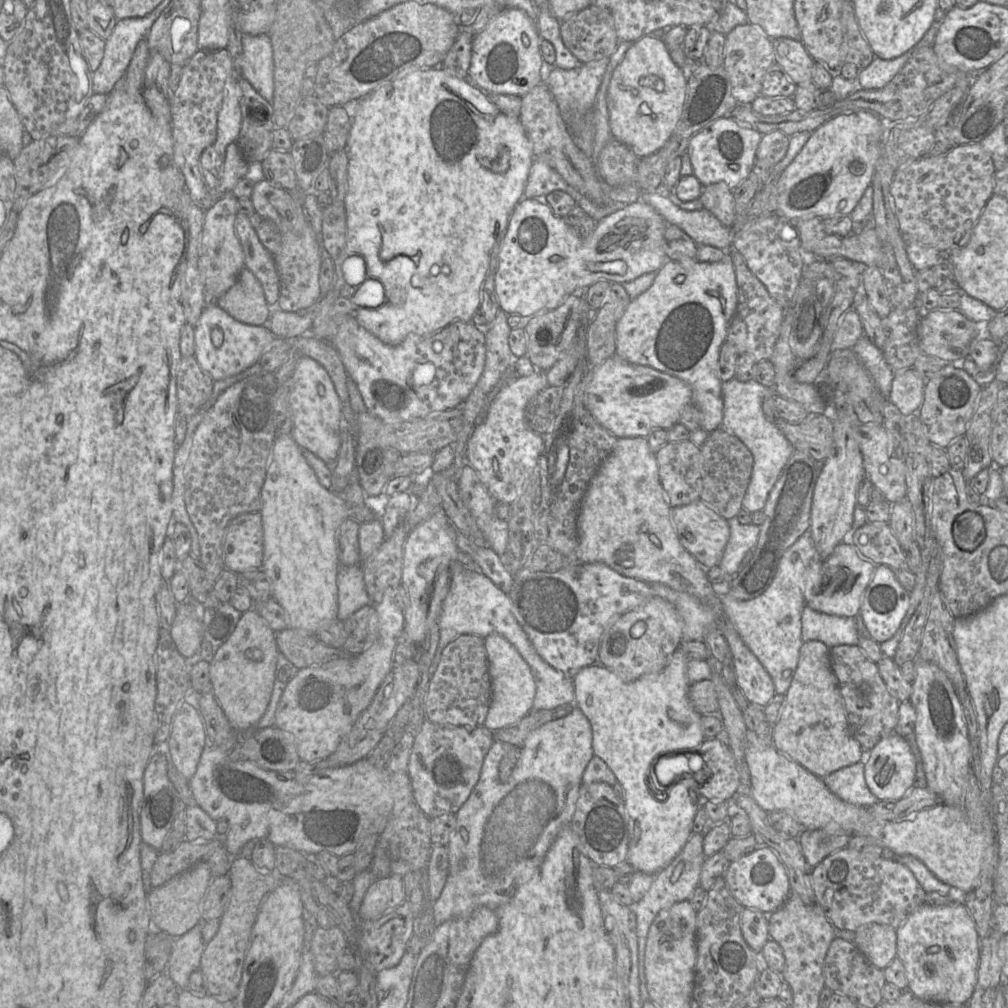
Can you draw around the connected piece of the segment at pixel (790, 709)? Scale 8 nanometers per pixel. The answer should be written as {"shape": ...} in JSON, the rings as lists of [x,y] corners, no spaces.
{"shape":[[[818,640],[802,643],[792,683],[779,719],[772,727],[773,746],[819,778],[858,762],[865,764],[869,758],[869,753],[863,752],[848,725],[829,650]]]}

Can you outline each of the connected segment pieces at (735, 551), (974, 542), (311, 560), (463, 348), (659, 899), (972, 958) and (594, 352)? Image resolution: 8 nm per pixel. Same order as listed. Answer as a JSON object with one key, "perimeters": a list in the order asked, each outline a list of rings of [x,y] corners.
{"perimeters":[[[[736,517],[727,520],[729,538],[718,566],[727,574],[735,575],[744,560],[755,547],[760,527],[754,524],[740,524]]],[[[970,510],[953,523],[953,539],[956,545],[964,551],[975,550],[984,540],[986,530],[982,516]]],[[[290,434],[276,435],[261,488],[263,526],[263,558],[261,570],[267,576],[271,597],[285,610],[289,627],[315,634],[323,625],[337,618],[337,573],[339,560],[336,550],[336,530],[348,517],[359,524],[377,519],[365,506],[349,505],[340,494],[324,488],[307,463],[302,448]]],[[[348,316],[339,325],[336,334],[331,338],[330,344],[337,350],[348,376],[355,382],[362,396],[366,411],[384,420],[385,422],[403,422],[419,417],[425,417],[432,413],[446,411],[455,407],[462,407],[462,404],[470,395],[471,391],[480,379],[486,361],[486,334],[479,330],[472,322],[456,321],[432,334],[419,335],[408,334],[402,342],[397,345],[389,345],[382,342],[375,335],[360,326],[354,316]]],[[[701,833],[690,835],[680,853],[665,869],[656,874],[653,883],[644,897],[633,906],[636,915],[636,933],[638,940],[638,977],[642,1003],[650,1000],[647,990],[644,966],[645,947],[649,928],[661,910],[668,908],[675,903],[688,900],[693,894],[695,888],[699,886],[700,871],[702,864],[706,859],[703,853],[703,840],[704,836]]],[[[923,904],[896,929],[896,934],[897,958],[904,965],[908,991],[928,1002],[968,1005],[977,983],[980,938],[965,904]]],[[[610,283],[605,302],[587,327],[586,360],[591,367],[596,367],[615,355],[617,322],[631,300],[621,283]]]]}

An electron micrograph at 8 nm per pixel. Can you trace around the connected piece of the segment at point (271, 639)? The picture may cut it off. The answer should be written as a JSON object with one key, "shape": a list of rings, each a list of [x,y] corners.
{"shape":[[[252,607],[241,614],[234,631],[209,663],[212,693],[236,730],[247,730],[257,724],[267,709],[278,658],[275,634]]]}

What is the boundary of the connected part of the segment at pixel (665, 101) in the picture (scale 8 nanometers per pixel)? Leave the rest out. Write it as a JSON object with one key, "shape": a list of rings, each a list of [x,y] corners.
{"shape":[[[645,35],[633,42],[614,69],[607,90],[609,125],[614,139],[639,158],[658,151],[681,117],[687,79],[670,57],[662,38]]]}

